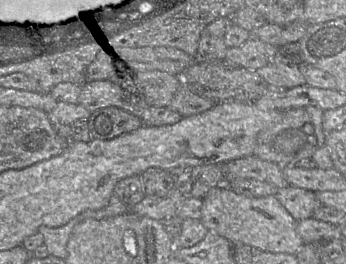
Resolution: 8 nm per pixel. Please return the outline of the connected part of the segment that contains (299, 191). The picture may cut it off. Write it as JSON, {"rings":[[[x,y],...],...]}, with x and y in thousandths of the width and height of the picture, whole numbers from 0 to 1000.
{"rings":[[[861,708],[803,716],[795,742],[855,837],[902,826],[928,780],[913,731]]]}

